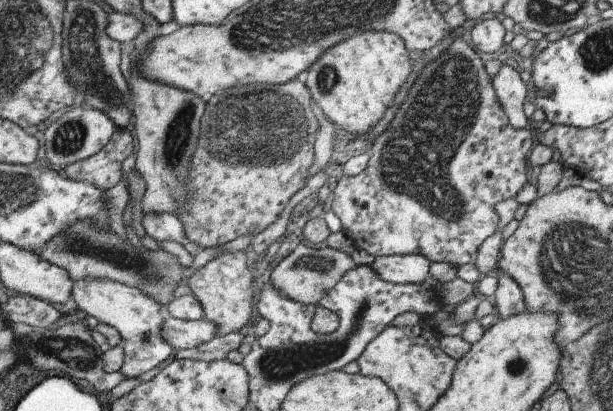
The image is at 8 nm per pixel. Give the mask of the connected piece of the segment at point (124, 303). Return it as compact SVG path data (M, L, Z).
M83 278L83 280L74 282L72 299L81 310L87 313L91 322L109 324L119 329L122 338L127 344L124 365L120 371L126 376L128 386L130 380L149 372L149 370L153 370L153 368L157 368L157 366L161 366L173 352L178 352L173 345L162 337L162 328L167 326L170 320L166 307L163 304L159 304L159 300L147 296L147 292L143 292L142 289L134 288L109 278Z

